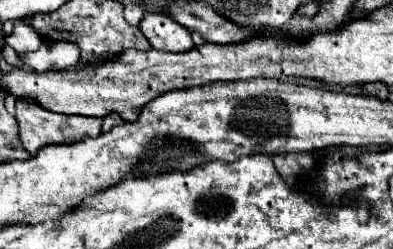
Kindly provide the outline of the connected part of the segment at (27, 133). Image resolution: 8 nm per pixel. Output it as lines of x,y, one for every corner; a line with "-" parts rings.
18,99
16,101
16,121
20,125
20,141
22,141
24,149
30,155
36,155
38,149
44,147
44,145
52,145
52,143
74,143
76,139
82,139
84,135
96,137
100,133
100,127
102,127
102,119
98,119
98,117
50,113
50,111
38,107
36,103
28,101
28,99

